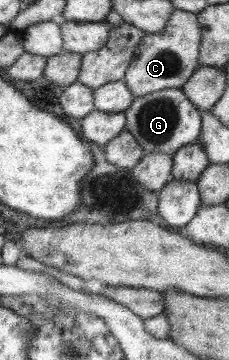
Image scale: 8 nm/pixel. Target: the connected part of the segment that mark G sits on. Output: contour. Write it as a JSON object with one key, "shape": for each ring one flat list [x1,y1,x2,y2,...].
{"shape":[[168,88,153,91,134,98,132,104,123,111,126,130,144,153,165,153,172,155,180,147,190,143,199,144,201,128,200,111,197,110,182,90]]}

